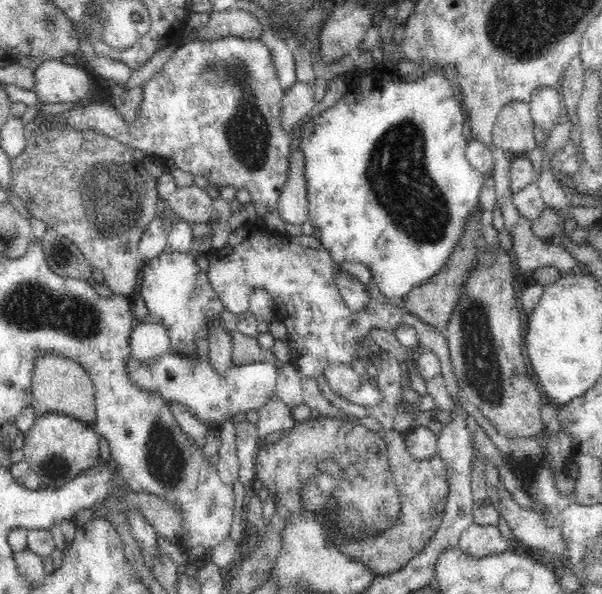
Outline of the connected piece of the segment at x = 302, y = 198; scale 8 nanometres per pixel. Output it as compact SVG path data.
M297 149L290 154L291 166L289 176L282 188L277 207L280 219L284 224L294 224L303 226L310 222L306 180L304 177L305 155L301 149Z

